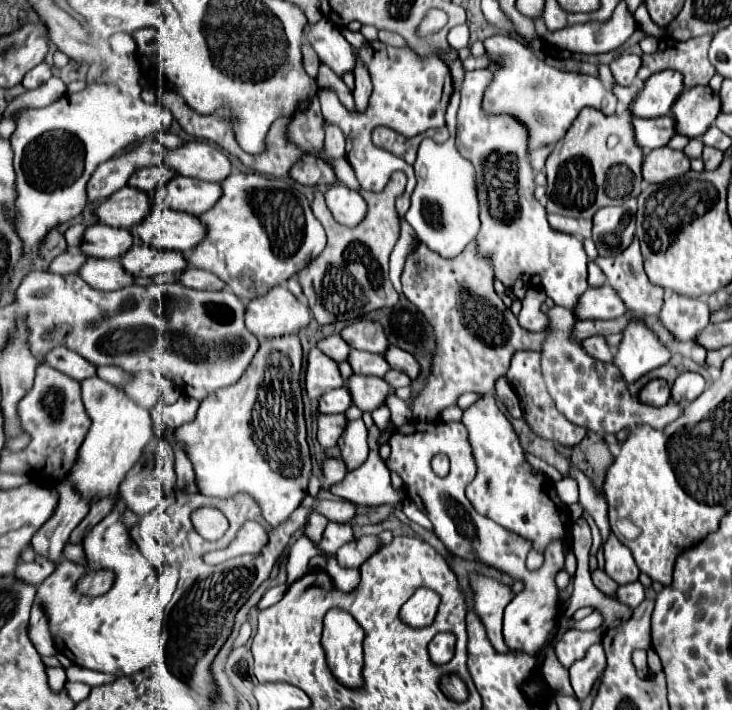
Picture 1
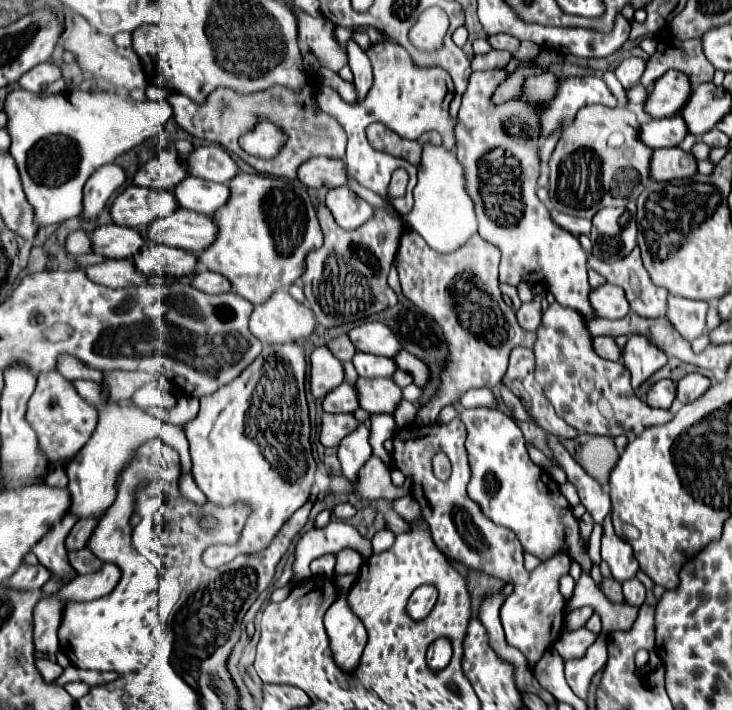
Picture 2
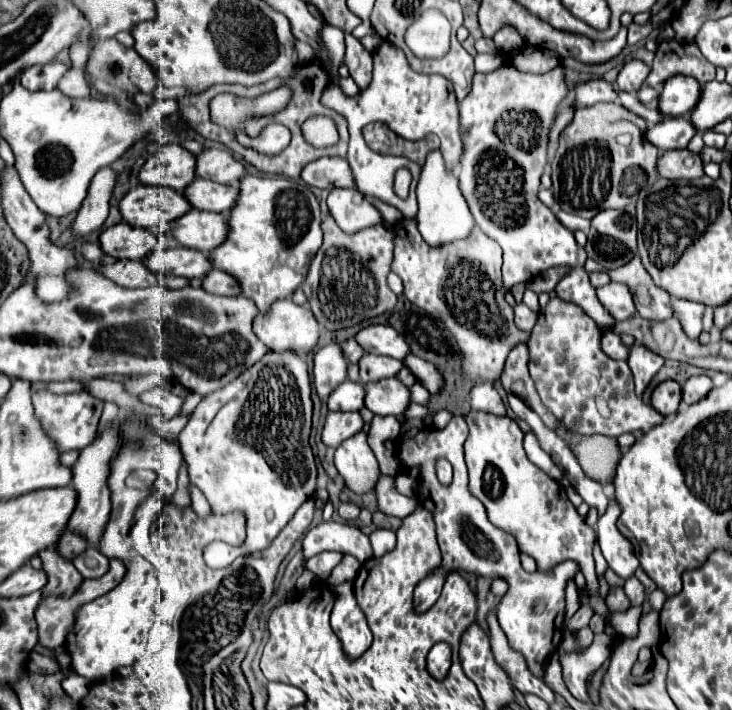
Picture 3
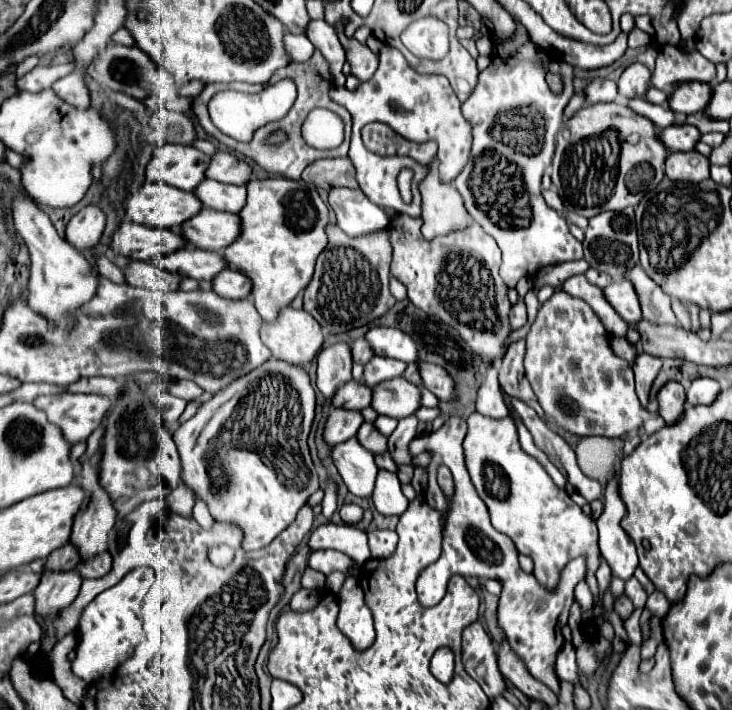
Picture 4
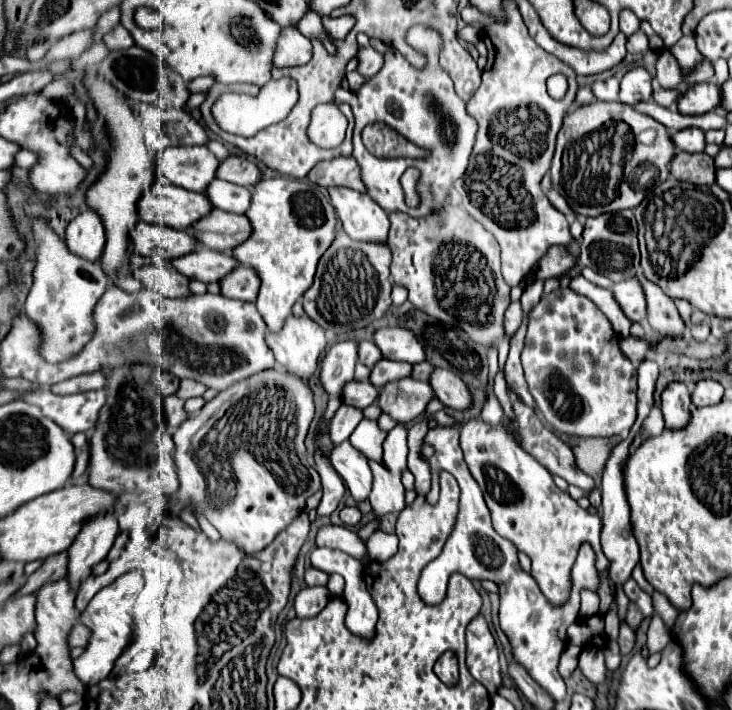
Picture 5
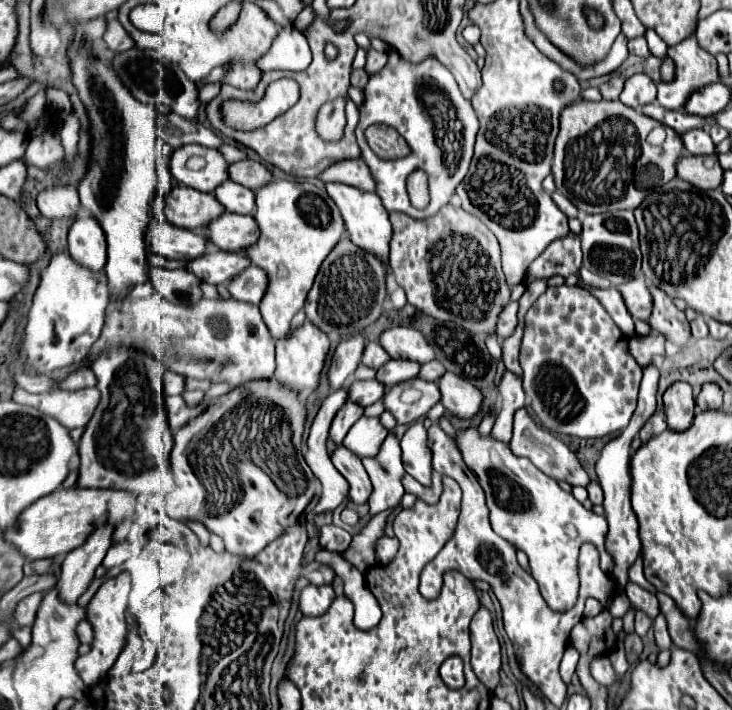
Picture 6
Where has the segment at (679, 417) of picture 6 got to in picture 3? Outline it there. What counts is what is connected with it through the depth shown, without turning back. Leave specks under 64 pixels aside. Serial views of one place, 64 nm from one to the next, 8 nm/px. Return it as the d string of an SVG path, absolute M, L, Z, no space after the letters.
M666 380L656 390L652 392L652 406L662 414L662 416L672 416L678 412L680 406L680 384L674 380Z

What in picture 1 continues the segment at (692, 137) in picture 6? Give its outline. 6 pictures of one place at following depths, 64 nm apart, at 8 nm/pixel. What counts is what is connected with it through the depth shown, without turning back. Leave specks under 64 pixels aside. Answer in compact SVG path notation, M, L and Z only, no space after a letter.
M660 116L650 120L634 118L632 124L636 134L636 144L640 144L644 152L668 146L668 142L676 136L676 126L672 124L672 116Z

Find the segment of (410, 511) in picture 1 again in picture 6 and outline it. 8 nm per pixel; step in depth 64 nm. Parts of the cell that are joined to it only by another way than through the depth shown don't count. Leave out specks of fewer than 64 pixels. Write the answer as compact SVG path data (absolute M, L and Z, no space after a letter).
M388 434L378 456L362 458L362 464L374 486L374 492L368 502L372 516L386 508L400 506L400 500L404 496L402 476L406 474L402 468L400 454L402 454L402 450L400 450L398 438Z

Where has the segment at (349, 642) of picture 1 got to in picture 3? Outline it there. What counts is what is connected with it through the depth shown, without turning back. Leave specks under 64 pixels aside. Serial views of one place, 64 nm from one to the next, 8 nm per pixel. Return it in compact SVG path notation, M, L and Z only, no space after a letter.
M344 582L336 588L332 630L340 638L349 658L360 657L372 644L373 635L364 613L356 604L352 582Z

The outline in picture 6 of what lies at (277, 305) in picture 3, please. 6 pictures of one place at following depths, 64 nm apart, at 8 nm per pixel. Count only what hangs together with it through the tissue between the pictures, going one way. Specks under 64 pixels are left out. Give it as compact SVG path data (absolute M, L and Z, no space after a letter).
M304 322L292 338L282 338L276 340L276 370L274 370L274 380L280 380L280 384L286 384L286 388L292 388L292 392L300 394L306 388L316 390L320 384L320 372L324 370L326 356L330 350L328 336L320 332L312 322Z

